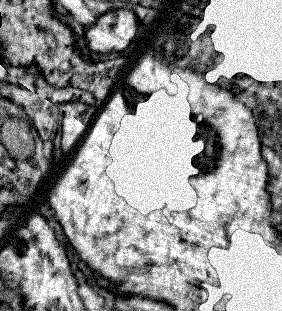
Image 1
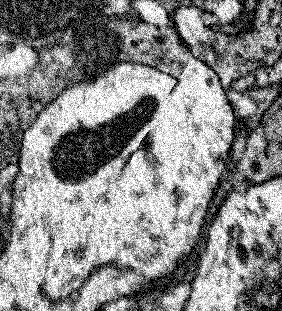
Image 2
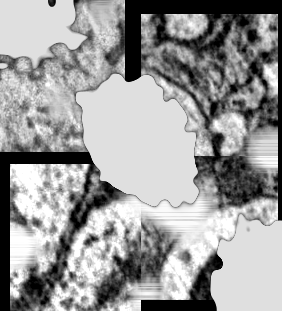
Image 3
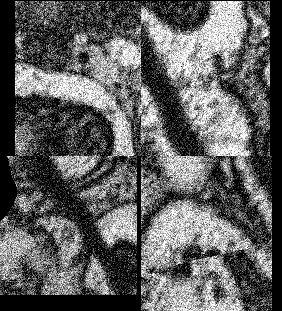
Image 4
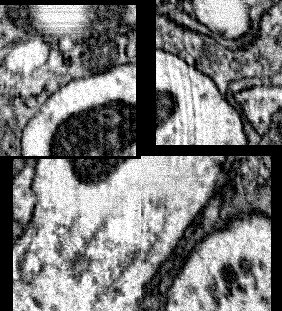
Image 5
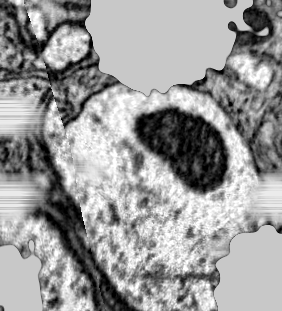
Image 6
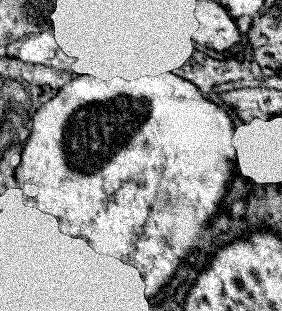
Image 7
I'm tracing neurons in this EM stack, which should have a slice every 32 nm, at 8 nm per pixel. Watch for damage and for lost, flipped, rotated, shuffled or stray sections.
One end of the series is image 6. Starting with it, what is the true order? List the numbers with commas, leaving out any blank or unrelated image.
6, 7, 5, 4, 1, 2, 3

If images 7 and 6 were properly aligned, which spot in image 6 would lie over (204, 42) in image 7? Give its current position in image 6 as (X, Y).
(74, 59)

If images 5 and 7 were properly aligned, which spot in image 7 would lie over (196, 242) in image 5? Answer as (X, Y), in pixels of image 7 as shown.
(206, 250)

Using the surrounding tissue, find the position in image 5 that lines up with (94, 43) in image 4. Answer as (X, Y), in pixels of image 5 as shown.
(55, 46)

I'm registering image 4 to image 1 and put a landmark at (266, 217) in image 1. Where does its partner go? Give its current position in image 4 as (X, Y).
(214, 77)

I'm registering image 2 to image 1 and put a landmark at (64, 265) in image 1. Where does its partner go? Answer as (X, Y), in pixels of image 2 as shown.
(203, 271)

